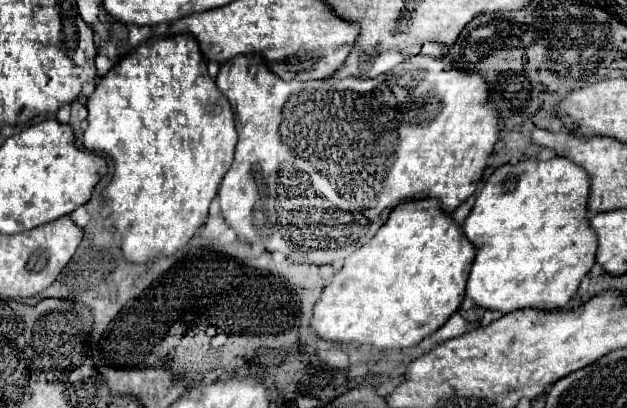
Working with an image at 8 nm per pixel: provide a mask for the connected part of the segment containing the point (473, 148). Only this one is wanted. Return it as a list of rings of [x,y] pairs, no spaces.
[[[259,54],[235,56],[227,60],[227,64],[221,66],[217,74],[217,86],[233,106],[233,112],[237,116],[237,132],[239,132],[235,160],[219,186],[219,202],[221,202],[223,218],[237,232],[241,240],[249,244],[261,242],[269,252],[281,252],[293,262],[333,264],[337,260],[347,258],[353,250],[357,250],[367,240],[371,240],[375,232],[387,222],[391,210],[399,202],[405,202],[405,200],[415,200],[421,196],[437,198],[441,200],[443,208],[451,214],[461,202],[465,202],[469,196],[475,194],[477,184],[483,178],[483,170],[487,168],[487,160],[493,154],[493,148],[499,140],[499,114],[495,114],[495,106],[491,106],[489,102],[487,80],[481,74],[467,74],[467,72],[457,70],[451,64],[451,58],[447,56],[431,58],[431,74],[423,74],[423,70],[403,68],[399,64],[399,68],[391,70],[389,74],[381,74],[377,78],[367,78],[367,80],[327,78],[327,80],[311,80],[305,84],[297,80],[291,80],[291,82],[281,80],[267,68],[265,58]]]

